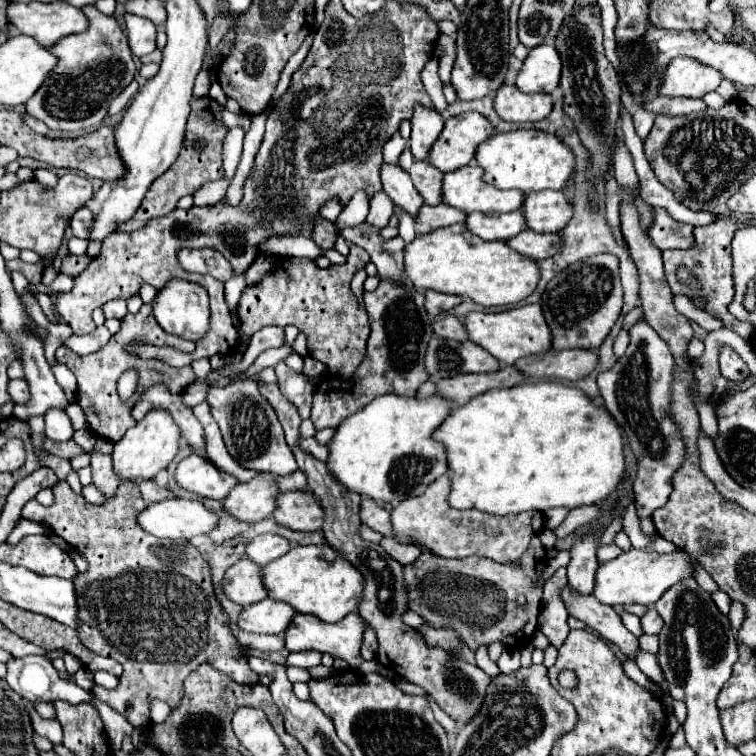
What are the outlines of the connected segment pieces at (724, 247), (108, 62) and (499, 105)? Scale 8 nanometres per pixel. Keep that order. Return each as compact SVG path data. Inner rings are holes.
M718 219L710 225L698 226L694 229L696 241L692 249L686 251L664 251L664 269L666 269L666 281L670 285L673 295L683 294L688 298L694 297L696 293L706 295L703 298L706 301L705 310L714 315L716 319L720 319L728 329L734 329L728 319L734 319L728 313L728 303L730 297L734 297L734 277L732 277L732 255L730 255L730 241L734 237L735 232L742 227L742 223L734 221L734 219ZM678 265L688 267L690 271L696 273L696 277L702 281L702 289L694 291L688 287L686 283L676 279L676 269Z
M94 5L84 7L84 13L88 13L90 19L88 31L70 35L68 39L60 39L60 43L56 43L52 51L60 57L60 63L56 65L56 71L48 75L44 87L40 87L40 91L36 91L36 95L26 103L26 113L44 121L52 131L88 131L88 71L107 73L110 77L120 77L122 73L122 77L132 75L132 79L136 73L132 51L118 21L102 15Z
M502 85L496 91L494 107L498 115L514 123L536 123L552 111L552 95L548 93L522 93L514 85Z

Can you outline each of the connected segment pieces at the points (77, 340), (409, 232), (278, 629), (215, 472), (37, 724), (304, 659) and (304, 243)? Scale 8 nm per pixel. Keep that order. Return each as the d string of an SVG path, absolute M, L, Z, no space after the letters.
M102 325L102 327L96 327L96 331L90 333L90 335L82 335L82 337L72 335L62 345L72 349L74 353L88 355L88 353L94 353L94 351L100 351L108 341L110 341L110 331Z
M400 213L400 237L406 241L406 243L412 243L414 237L416 237L416 231L414 231L414 219L408 215L408 213Z
M266 597L258 603L248 605L242 611L238 625L244 631L252 633L284 633L292 621L292 615L296 615L296 609L292 605Z
M192 453L180 461L176 481L180 487L208 499L226 499L230 489L238 483L234 475L218 469L208 457L198 453Z
M30 709L30 717L32 717L32 725L34 731L46 739L50 739L54 745L62 745L62 729L58 721L44 721L36 715L34 709Z
M298 651L298 653L290 653L288 659L286 659L286 665L296 665L296 667L314 667L314 665L320 665L320 659L322 659L322 653L320 651Z
M274 235L260 245L263 253L276 256L307 257L316 259L320 256L328 257L330 261L344 261L336 249L320 249L312 239L303 235Z

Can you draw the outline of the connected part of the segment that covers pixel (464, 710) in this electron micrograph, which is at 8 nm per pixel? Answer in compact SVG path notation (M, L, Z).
M256 381L256 383L260 387L260 393L272 403L272 407L278 415L278 421L286 433L286 441L296 457L296 463L306 473L308 487L314 491L314 495L324 505L326 521L324 521L322 529L324 529L326 541L330 543L330 547L336 547L350 563L356 563L360 573L366 577L366 595L364 595L364 603L360 603L360 607L358 607L358 613L376 631L376 637L378 637L376 657L378 657L378 661L392 667L406 681L410 681L418 687L424 687L434 697L434 701L438 703L438 707L444 713L448 713L456 723L466 725L480 711L484 697L486 697L486 687L490 685L492 679L480 667L470 665L470 663L450 655L442 647L428 647L422 633L408 627L402 621L402 615L410 609L404 573L402 573L404 565L400 565L396 559L392 559L378 543L370 543L360 537L358 519L360 519L362 495L344 489L344 485L340 485L334 479L334 475L330 473L326 461L320 461L320 459L312 457L310 453L306 453L304 449L300 449L298 443L302 439L300 437L300 421L302 419L298 415L298 409L280 393L278 385L276 383L262 383L262 381Z

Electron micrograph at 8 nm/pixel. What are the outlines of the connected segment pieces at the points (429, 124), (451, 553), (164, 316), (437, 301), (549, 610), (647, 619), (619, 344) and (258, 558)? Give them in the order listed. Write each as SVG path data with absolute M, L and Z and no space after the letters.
M416 107L412 117L412 137L410 137L410 151L416 161L428 159L428 151L442 133L442 127L444 119L434 109Z
M442 475L422 495L400 501L392 509L392 525L398 535L396 541L406 543L406 539L412 539L414 543L430 547L430 551L440 557L464 559L470 555L480 555L498 563L514 563L530 547L532 535L538 535L544 527L544 517L538 511L498 517L476 509L454 509L448 505L450 489L450 477Z
M174 279L174 283L168 283L158 295L154 305L154 317L160 323L160 327L170 333L178 335L182 339L198 343L210 329L210 307L208 307L208 293L204 287L196 283L188 283L182 279Z
M426 291L426 311L436 317L442 311L450 311L462 301L460 295L448 295L448 293L438 293L438 291Z
M560 567L546 583L544 583L544 597L540 604L540 631L556 649L564 643L570 633L568 627L568 611L562 601L562 589L566 587L566 569Z
M648 607L648 611L642 617L642 629L644 629L644 633L654 633L656 635L660 631L660 627L662 627L660 615L656 615L654 607Z
M622 329L618 336L616 337L613 345L613 351L618 358L624 355L629 343L630 343L629 334L626 330Z
M266 533L256 537L252 543L248 543L246 547L246 557L256 561L258 565L268 565L270 561L286 555L290 551L290 541L274 535L274 533Z

